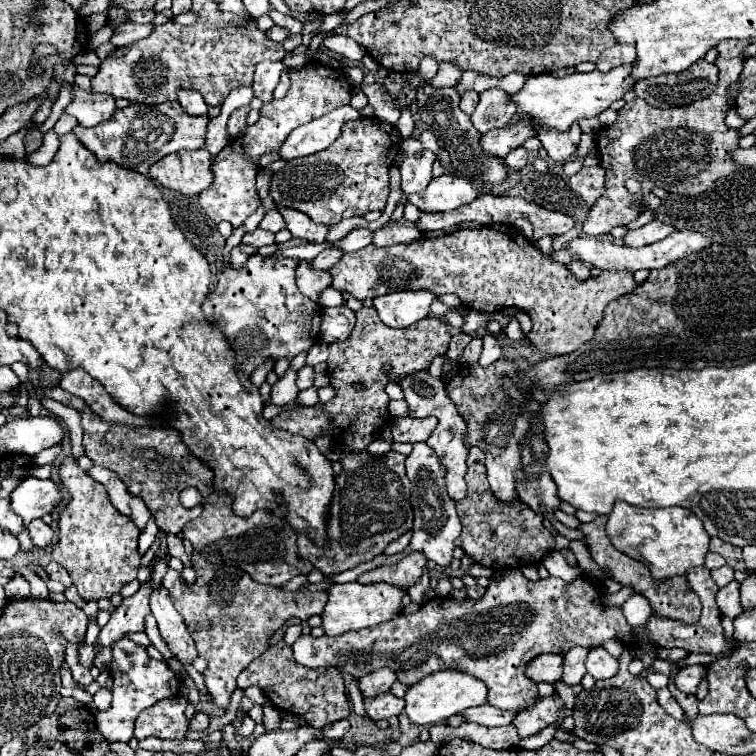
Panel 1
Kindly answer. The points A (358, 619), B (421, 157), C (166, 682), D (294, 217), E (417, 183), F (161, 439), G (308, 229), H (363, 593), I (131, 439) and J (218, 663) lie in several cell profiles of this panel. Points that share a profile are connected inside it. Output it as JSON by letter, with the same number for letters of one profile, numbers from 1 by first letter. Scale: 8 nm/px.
{"A":1,"B":2,"C":3,"D":4,"E":2,"F":5,"G":4,"H":1,"I":5,"J":6}

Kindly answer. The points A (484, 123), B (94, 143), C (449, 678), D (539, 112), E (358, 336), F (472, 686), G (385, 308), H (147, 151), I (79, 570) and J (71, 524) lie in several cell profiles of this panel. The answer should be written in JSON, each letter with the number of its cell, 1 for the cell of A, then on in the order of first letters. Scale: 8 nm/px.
{"A":1,"B":2,"C":3,"D":4,"E":5,"F":3,"G":6,"H":2,"I":7,"J":7}

